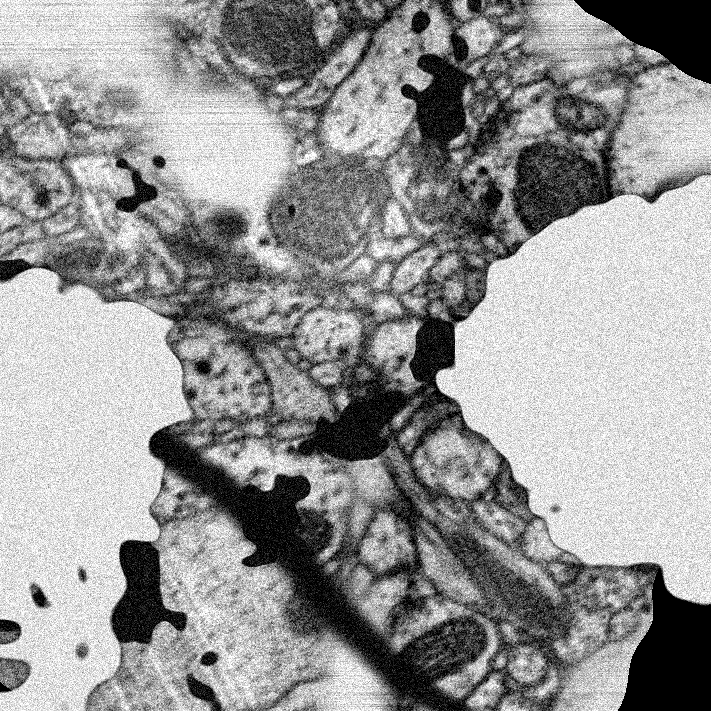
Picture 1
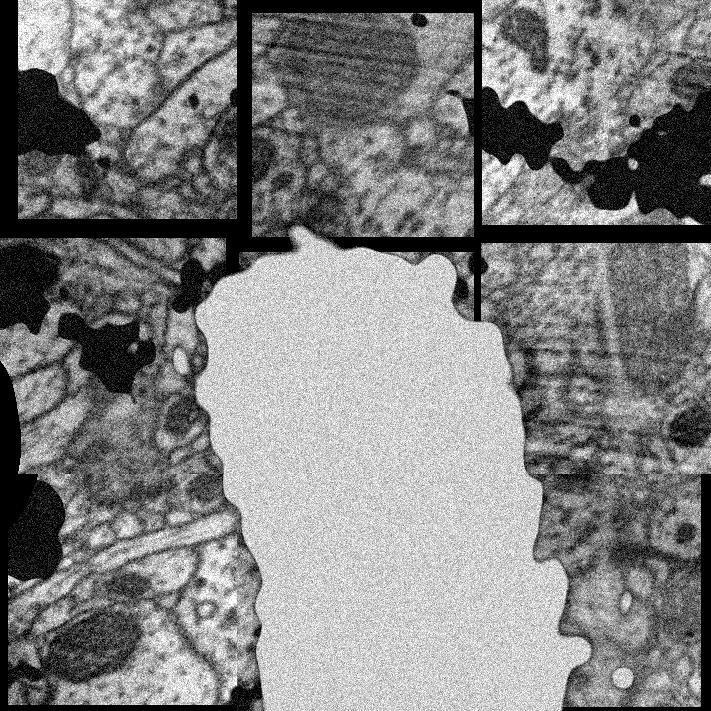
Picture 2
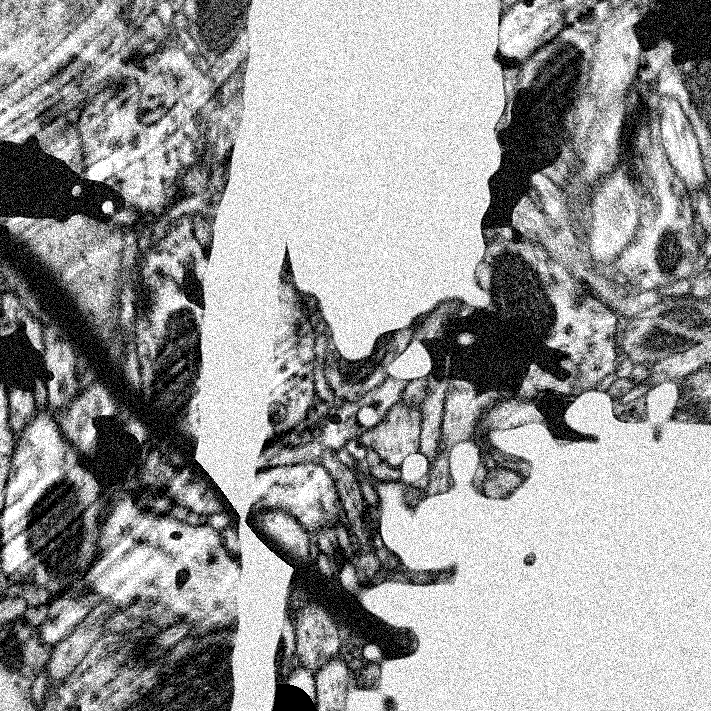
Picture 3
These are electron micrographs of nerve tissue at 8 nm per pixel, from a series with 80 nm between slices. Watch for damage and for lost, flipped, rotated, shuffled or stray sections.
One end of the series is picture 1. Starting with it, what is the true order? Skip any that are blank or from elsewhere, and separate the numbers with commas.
1, 3, 2

